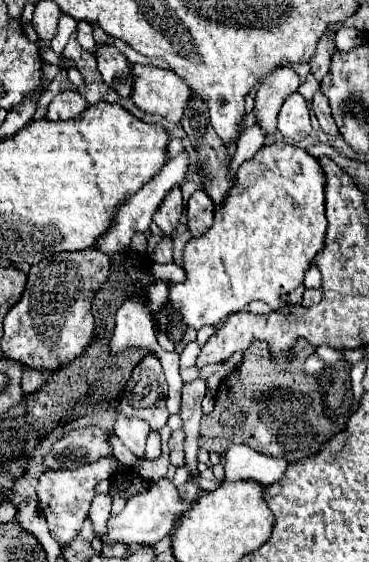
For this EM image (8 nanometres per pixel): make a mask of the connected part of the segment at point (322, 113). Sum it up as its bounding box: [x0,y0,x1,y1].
[312,91,340,137]

